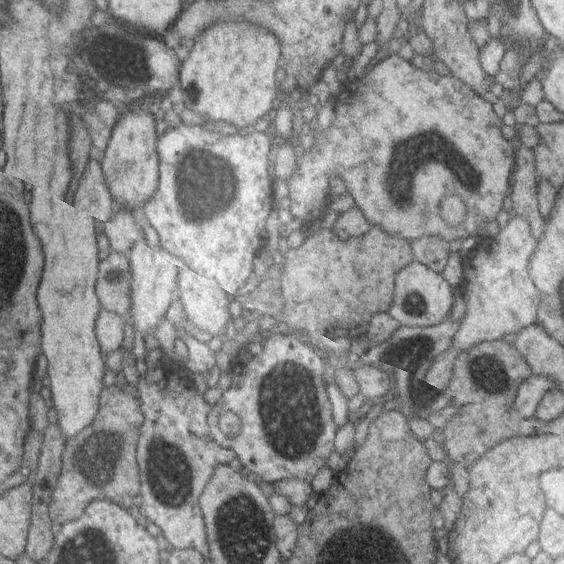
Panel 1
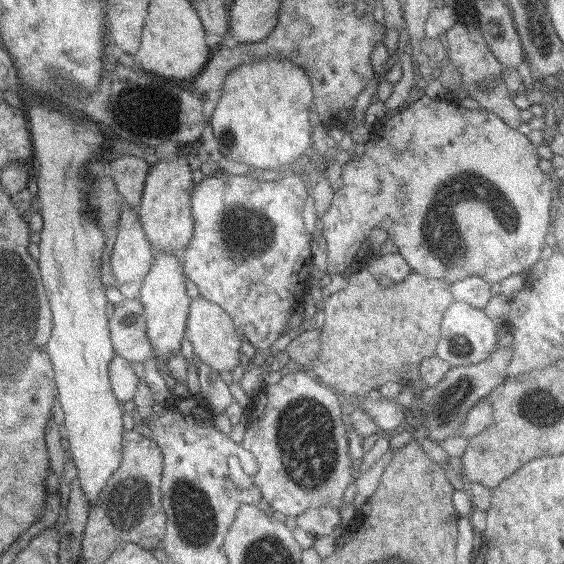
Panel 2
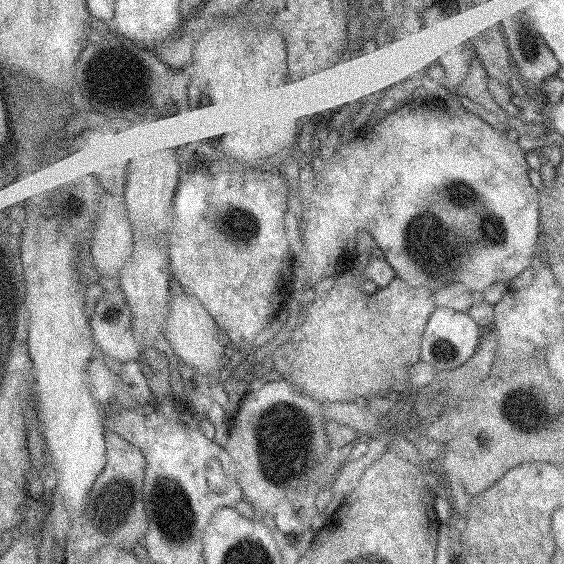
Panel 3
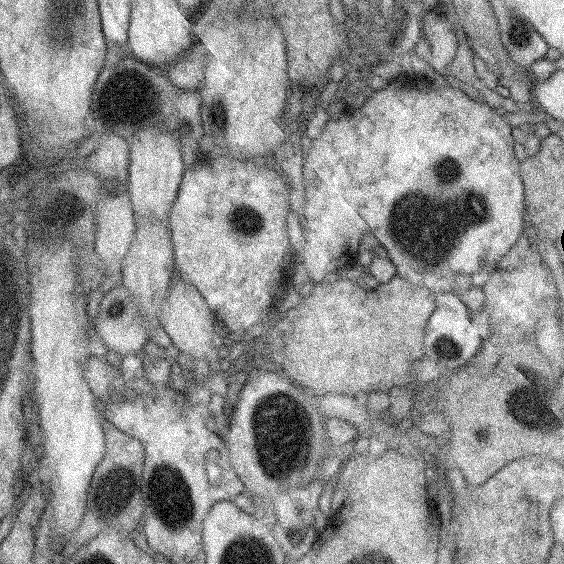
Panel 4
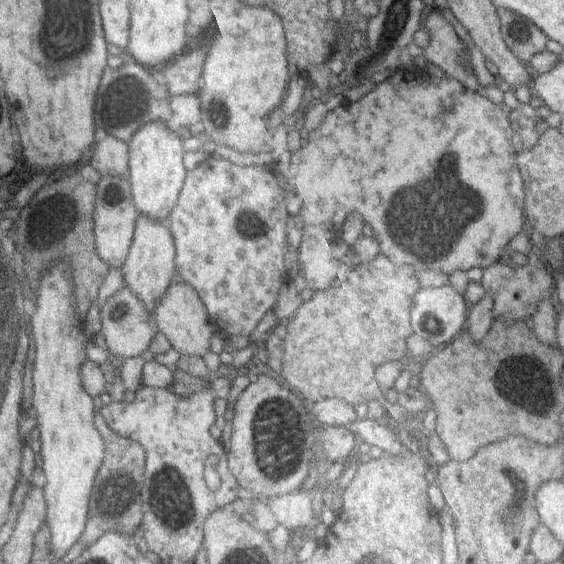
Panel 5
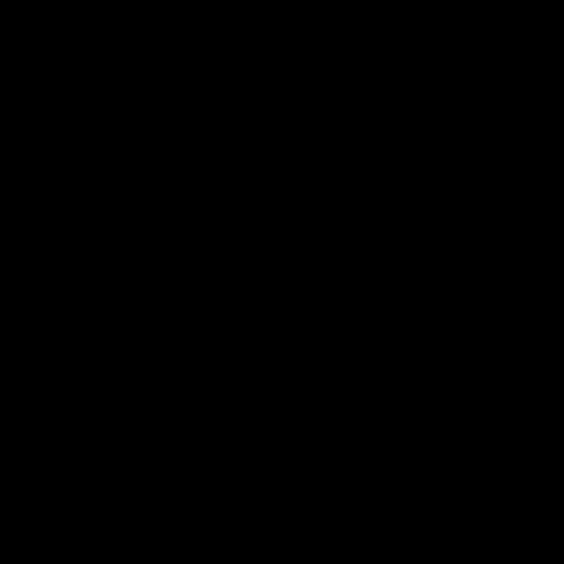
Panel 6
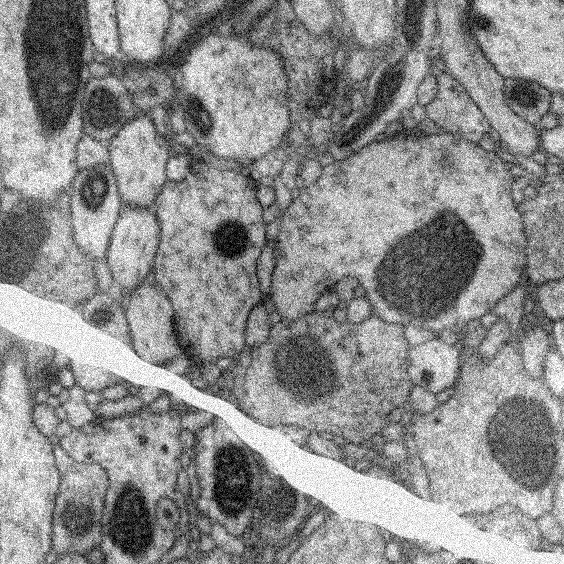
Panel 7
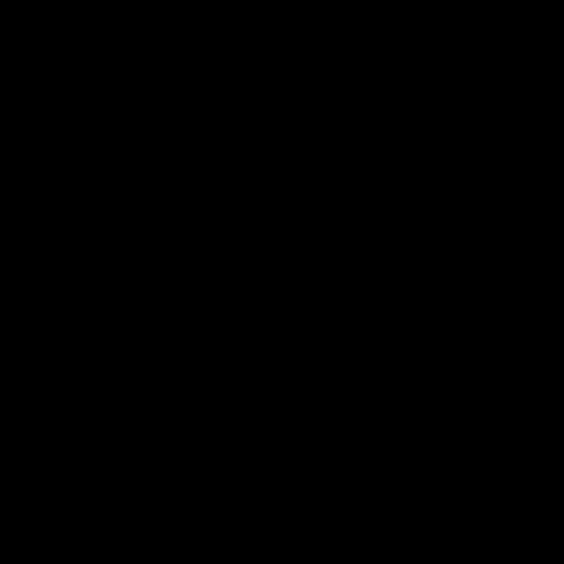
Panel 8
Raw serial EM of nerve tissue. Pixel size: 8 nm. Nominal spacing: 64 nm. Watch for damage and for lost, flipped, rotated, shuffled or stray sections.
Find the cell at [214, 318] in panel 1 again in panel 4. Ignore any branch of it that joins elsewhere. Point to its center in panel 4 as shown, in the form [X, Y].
[184, 315]

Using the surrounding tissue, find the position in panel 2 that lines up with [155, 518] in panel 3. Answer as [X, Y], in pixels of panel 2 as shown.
[172, 512]

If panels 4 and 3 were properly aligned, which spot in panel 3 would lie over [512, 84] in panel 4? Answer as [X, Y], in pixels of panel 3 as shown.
[524, 103]

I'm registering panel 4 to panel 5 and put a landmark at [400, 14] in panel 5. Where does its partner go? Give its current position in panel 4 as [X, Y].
[401, 21]

